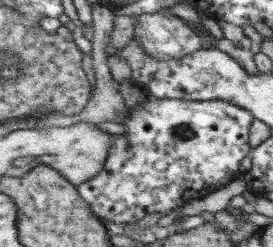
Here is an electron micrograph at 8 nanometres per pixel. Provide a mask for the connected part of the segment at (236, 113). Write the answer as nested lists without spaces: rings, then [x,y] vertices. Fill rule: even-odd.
[[[155,99],[145,101],[132,109],[126,107],[128,117],[122,122],[125,134],[113,135],[109,158],[104,169],[91,180],[79,185],[81,196],[102,222],[133,224],[147,214],[160,212],[162,216],[185,206],[194,199],[205,197],[227,185],[239,170],[239,164],[249,154],[252,146],[249,129],[254,116],[244,108],[224,100],[184,101]]]

